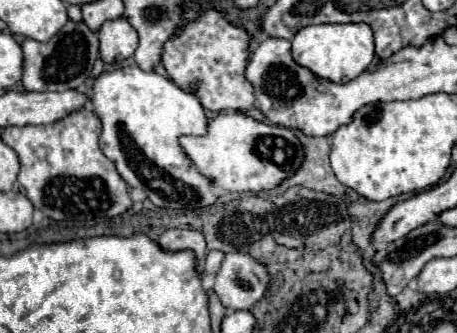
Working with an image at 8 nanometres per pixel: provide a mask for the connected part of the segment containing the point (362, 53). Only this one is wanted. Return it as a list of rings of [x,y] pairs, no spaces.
[[[365,23],[347,25],[309,25],[293,39],[293,59],[297,65],[309,69],[315,77],[331,83],[347,83],[363,73],[373,61],[373,33]]]

